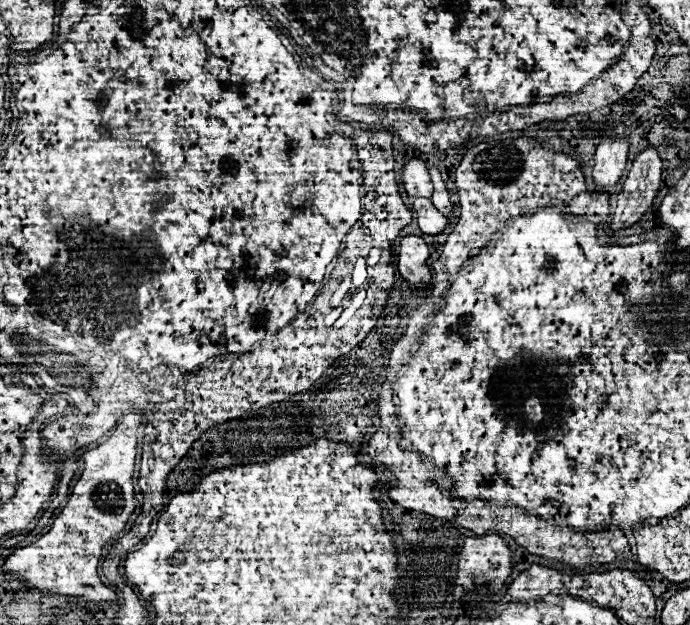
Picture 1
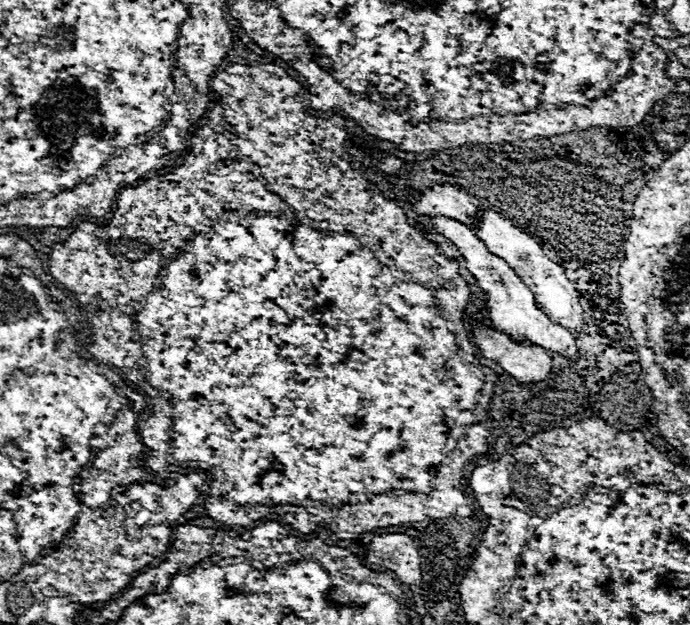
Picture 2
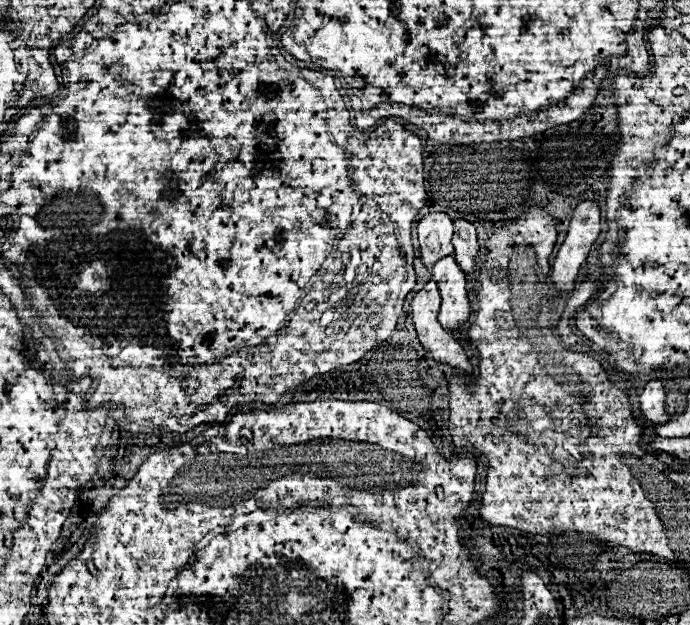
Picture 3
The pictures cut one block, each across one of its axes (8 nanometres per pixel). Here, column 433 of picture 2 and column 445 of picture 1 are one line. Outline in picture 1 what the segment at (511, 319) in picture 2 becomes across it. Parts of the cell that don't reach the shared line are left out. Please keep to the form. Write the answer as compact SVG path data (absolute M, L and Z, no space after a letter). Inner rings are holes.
M416 198L414 200L414 212L418 214L418 226L424 234L430 234L430 236L436 236L436 234L442 234L448 220L446 216L442 216L430 202L430 198Z

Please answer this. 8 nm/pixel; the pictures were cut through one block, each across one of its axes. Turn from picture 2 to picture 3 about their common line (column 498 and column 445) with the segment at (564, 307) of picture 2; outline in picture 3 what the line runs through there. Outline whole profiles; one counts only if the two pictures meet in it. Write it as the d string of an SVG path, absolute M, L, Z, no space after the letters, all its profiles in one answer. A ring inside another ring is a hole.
M430 212L418 222L420 258L426 268L432 268L434 260L454 254L454 246L450 242L452 234L454 234L452 220L444 212Z

